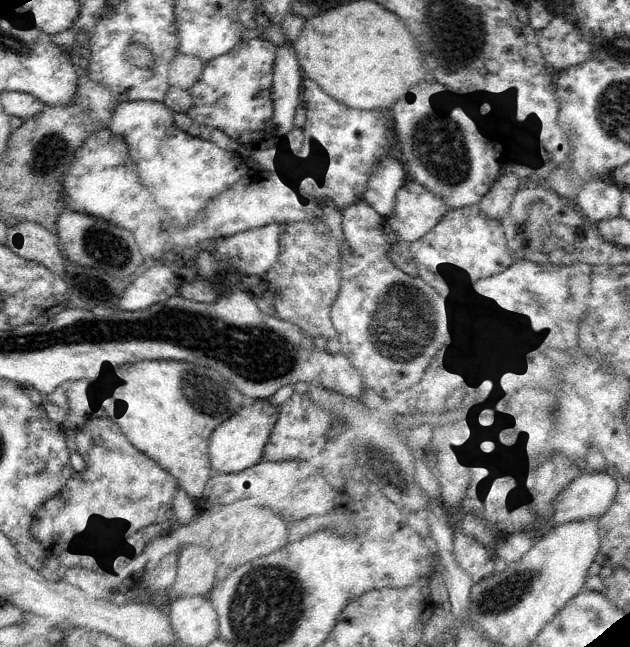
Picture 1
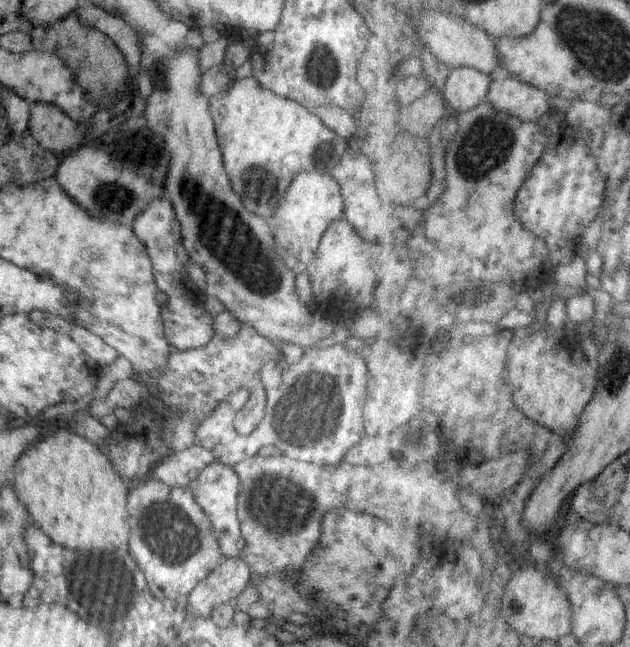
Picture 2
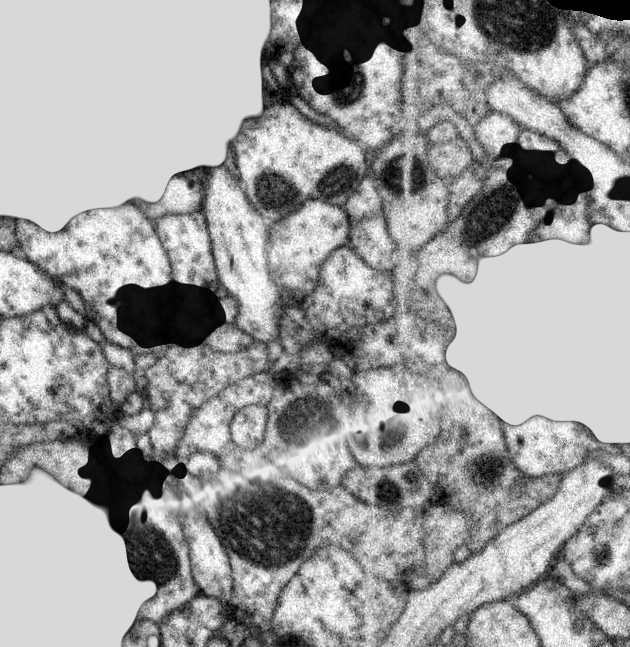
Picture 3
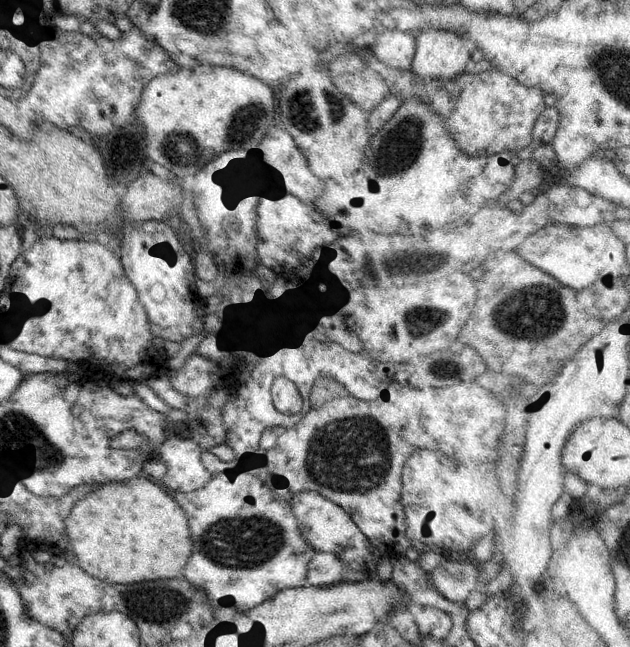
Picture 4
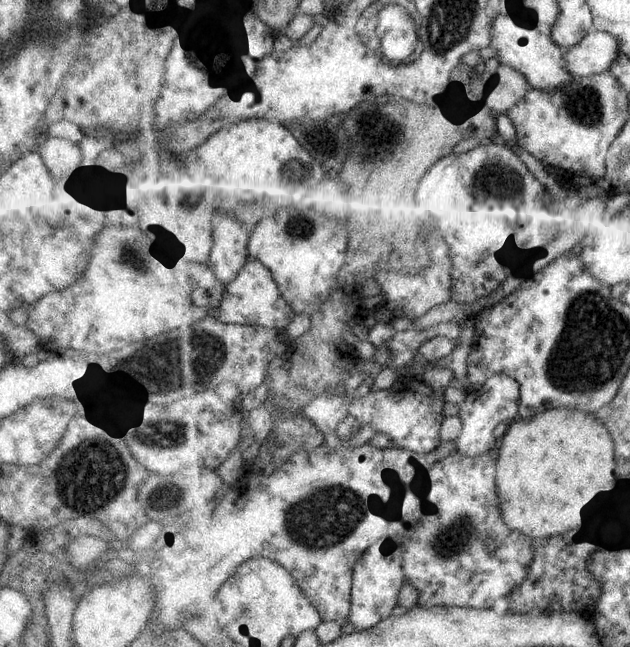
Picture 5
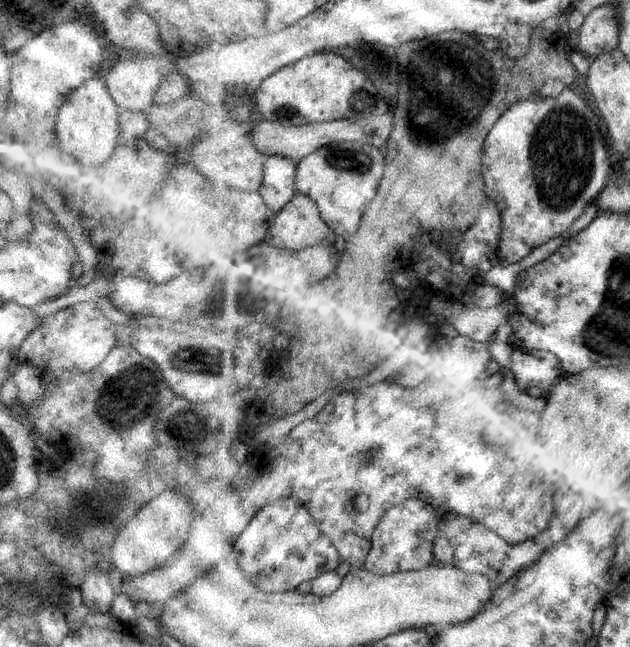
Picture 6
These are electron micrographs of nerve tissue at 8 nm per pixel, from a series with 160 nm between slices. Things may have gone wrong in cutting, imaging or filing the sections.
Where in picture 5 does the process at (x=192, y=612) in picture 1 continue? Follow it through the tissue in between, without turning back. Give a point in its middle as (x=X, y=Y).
(x=61, y=156)

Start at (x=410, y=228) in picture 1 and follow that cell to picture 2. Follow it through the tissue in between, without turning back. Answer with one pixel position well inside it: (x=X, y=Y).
(x=213, y=489)

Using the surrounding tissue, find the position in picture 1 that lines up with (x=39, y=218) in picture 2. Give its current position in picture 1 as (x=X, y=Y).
(x=93, y=194)

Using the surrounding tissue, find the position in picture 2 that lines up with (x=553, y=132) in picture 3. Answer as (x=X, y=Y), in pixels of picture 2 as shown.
(x=517, y=90)

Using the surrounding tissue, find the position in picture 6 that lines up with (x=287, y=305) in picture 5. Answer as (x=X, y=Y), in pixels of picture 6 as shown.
(x=321, y=234)

